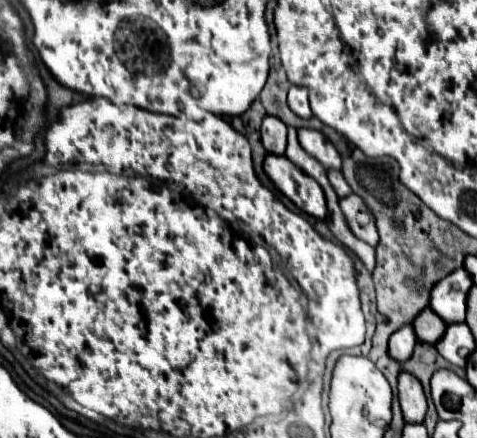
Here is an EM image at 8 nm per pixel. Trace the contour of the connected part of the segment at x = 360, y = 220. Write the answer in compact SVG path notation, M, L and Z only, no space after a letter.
M354 193L340 199L340 209L346 217L346 223L350 227L350 231L366 241L368 245L376 245L378 243L378 231L374 225L374 215L368 211L368 207L364 205L364 201L360 197L356 197Z

